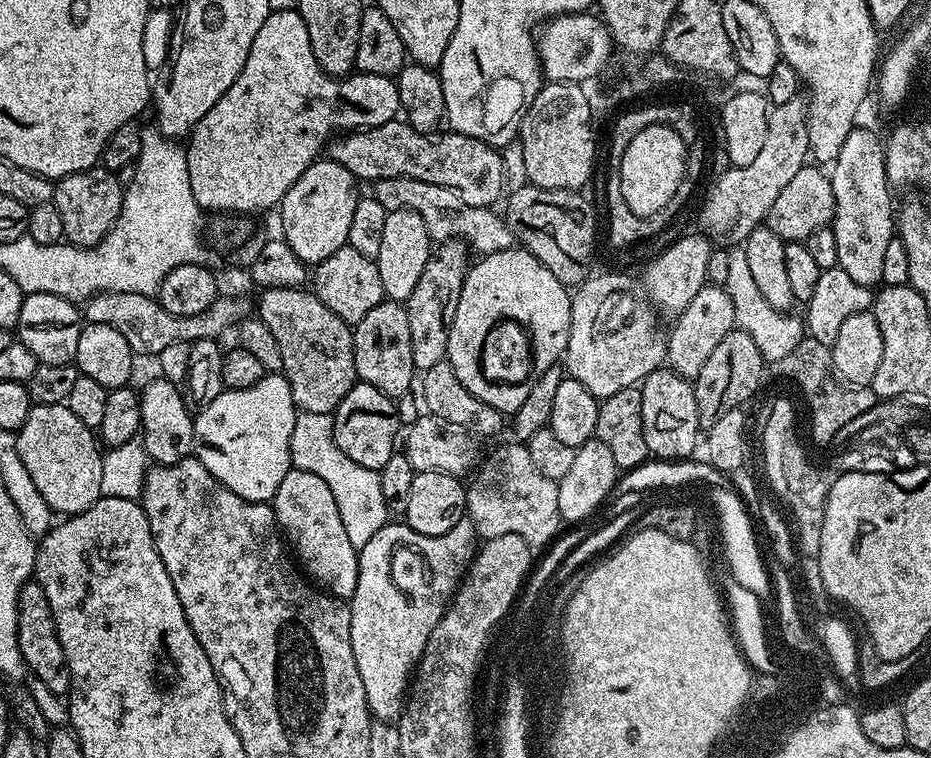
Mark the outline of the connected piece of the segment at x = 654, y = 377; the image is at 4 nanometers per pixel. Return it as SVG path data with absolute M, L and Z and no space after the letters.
M663 366L654 369L653 372L645 377L639 385L642 394L642 434L646 438L646 446L653 457L661 461L683 461L691 457L692 451L697 451L698 437L702 429L698 418L698 402L696 401L696 390L693 381L687 380L684 376L679 376L671 368Z

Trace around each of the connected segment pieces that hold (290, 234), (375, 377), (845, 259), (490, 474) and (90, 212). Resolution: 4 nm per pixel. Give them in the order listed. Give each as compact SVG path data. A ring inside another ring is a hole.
M318 158L290 186L278 205L283 240L309 266L321 264L334 250L345 247L350 234L350 221L358 199L358 181L346 166L327 158Z
M385 298L378 306L374 306L374 310L369 310L366 318L362 318L362 322L358 322L352 328L352 341L356 374L363 383L374 386L382 390L382 394L393 398L399 398L413 391L418 369L414 366L414 350L410 347L410 318L403 303Z
M863 126L852 128L846 136L841 153L830 170L830 179L835 198L835 214L831 227L837 239L838 264L837 267L846 271L854 282L868 287L877 287L882 282L883 259L887 251L887 243L893 240L896 234L896 216L894 204L892 208L891 185L888 175L885 174L885 152L883 139Z
M523 443L504 444L496 448L475 469L467 485L467 519L476 528L481 541L502 538L502 534L518 534L529 546L540 540L545 546L556 540L562 528L557 481L546 478L534 467Z
M103 166L87 168L55 181L52 203L58 214L62 214L64 240L75 244L77 248L94 248L114 226L122 210L125 185L120 184L121 177Z

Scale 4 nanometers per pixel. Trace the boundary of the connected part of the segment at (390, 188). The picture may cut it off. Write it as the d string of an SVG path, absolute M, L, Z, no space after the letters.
M399 176L398 178L382 178L375 181L374 195L387 212L397 212L399 208L407 208L409 212L417 212L421 215L422 222L426 222L426 230L436 242L463 242L473 253L487 254L501 252L513 247L514 237L508 228L508 222L499 211L492 208L479 208L478 206L466 206L462 198L454 190L446 186L434 186L434 182L422 182L418 178Z

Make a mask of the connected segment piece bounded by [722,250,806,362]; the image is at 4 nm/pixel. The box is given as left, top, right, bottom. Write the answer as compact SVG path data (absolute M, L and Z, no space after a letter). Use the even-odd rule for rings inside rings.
M743 250L729 251L728 257L730 266L726 270L726 282L722 287L730 294L730 302L734 302L736 327L750 334L750 338L754 338L754 346L758 346L764 361L775 362L786 358L786 354L793 352L794 346L798 346L798 342L806 338L806 329L801 317L774 310L774 306L766 302L750 274L750 265L746 263L746 254Z

